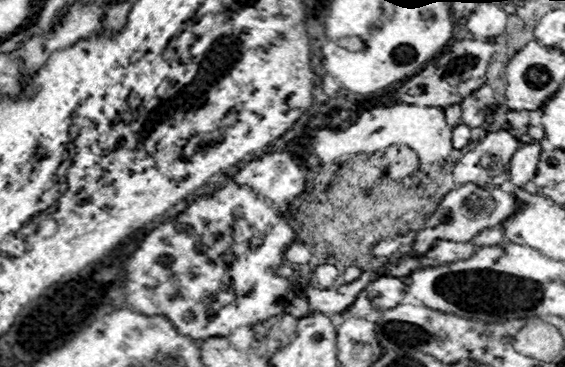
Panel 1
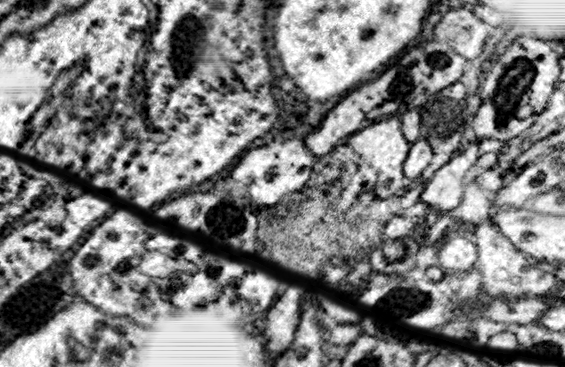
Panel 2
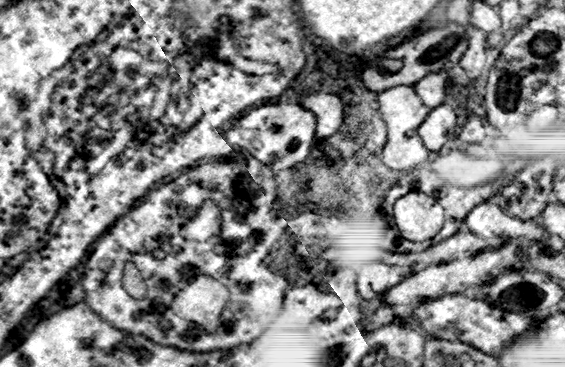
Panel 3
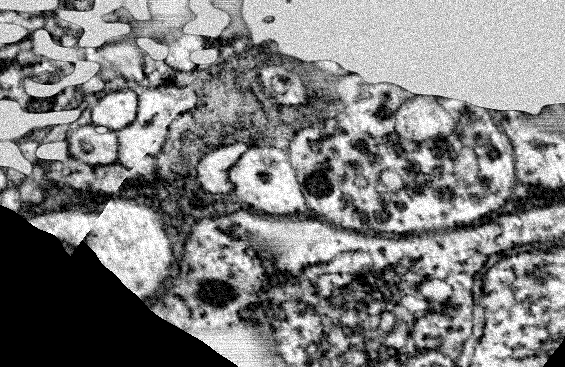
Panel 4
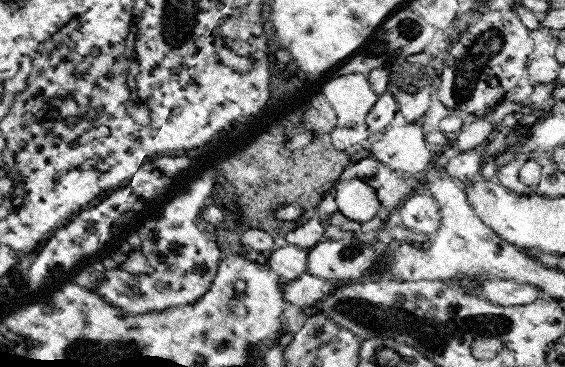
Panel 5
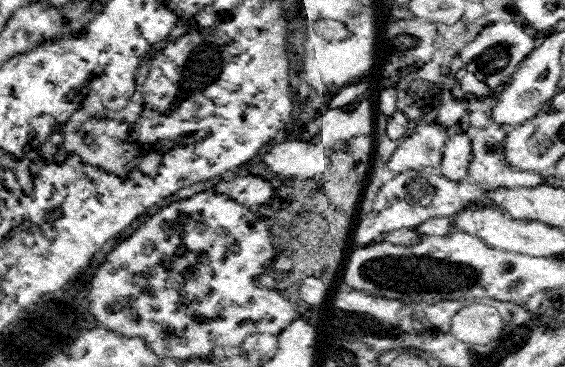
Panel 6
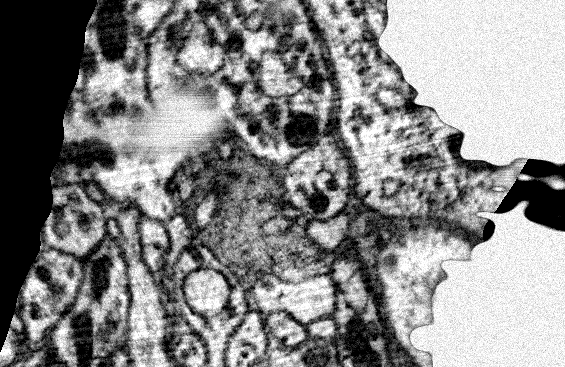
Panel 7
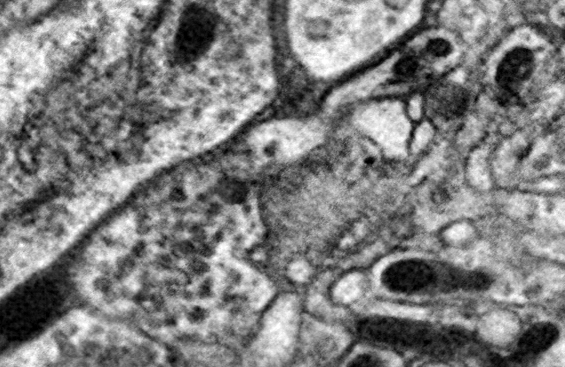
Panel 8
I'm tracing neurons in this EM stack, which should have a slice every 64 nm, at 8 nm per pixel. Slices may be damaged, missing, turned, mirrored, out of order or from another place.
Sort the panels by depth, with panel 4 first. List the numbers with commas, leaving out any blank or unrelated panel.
4, 3, 7, 5, 2, 8, 6, 1

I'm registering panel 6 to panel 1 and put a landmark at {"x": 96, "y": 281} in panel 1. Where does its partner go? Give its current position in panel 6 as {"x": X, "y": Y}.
{"x": 78, "y": 298}

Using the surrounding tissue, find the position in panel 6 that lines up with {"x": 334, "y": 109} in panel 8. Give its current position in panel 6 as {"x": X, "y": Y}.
{"x": 342, "y": 109}

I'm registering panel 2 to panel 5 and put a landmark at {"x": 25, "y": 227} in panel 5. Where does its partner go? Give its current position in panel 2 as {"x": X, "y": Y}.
{"x": 59, "y": 229}

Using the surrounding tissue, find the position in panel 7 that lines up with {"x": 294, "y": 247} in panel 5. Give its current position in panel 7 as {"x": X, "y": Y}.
{"x": 172, "y": 216}

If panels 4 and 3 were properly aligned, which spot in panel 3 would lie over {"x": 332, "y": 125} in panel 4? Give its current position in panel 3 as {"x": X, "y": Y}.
{"x": 267, "y": 242}

